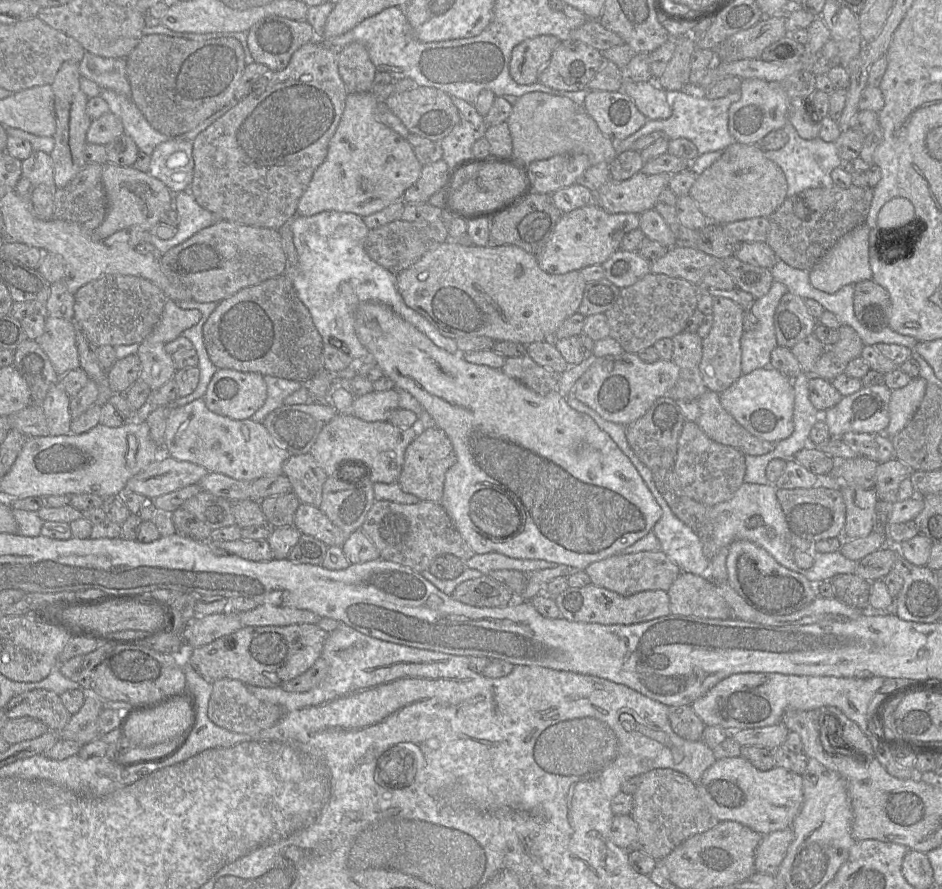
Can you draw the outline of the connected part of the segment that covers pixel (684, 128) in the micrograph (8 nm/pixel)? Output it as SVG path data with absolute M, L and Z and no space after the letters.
M691 89L670 93L671 116L663 120L647 120L634 134L622 141L615 141L617 143L617 153L631 150L635 141L655 131L663 132L669 140L686 138L695 144L700 154L691 163L690 167L690 169L699 176L721 157L723 151L728 146L736 142L728 130L728 111L731 104L737 102L740 98L740 90L717 99L709 99L702 93Z

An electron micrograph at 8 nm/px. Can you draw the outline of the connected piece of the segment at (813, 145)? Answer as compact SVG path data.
M788 118L783 129L788 135L788 142L778 150L765 151L765 156L783 170L788 183L787 196L793 196L809 188L834 186L831 172L833 169L843 166L834 142L825 142L820 137L811 140L801 138Z

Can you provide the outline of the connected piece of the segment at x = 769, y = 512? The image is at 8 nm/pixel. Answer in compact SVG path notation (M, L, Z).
M742 483L730 500L713 505L710 508L713 532L707 540L702 541L702 550L705 557L711 561L721 548L728 547L734 541L745 540L765 549L783 567L798 573L804 571L794 561L795 549L791 544L791 531L777 499L776 491L777 488L774 484Z

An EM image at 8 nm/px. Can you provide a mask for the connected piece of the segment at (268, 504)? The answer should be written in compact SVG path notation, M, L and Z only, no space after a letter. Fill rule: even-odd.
M293 492L270 496L259 503L268 525L272 528L292 526L295 512L301 504Z

